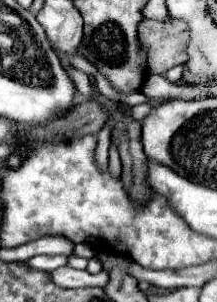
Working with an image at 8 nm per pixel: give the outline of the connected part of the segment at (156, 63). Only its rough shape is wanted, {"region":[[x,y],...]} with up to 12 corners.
{"region":[[183,19],[139,25],[147,71],[187,61]]}

